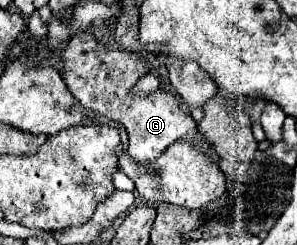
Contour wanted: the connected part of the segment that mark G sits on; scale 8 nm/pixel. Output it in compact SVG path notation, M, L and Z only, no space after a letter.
M78 32L64 48L62 66L64 66L64 82L68 90L84 108L90 108L126 128L130 138L128 154L136 162L156 160L160 152L164 152L166 146L176 140L202 138L196 122L192 120L192 116L180 110L174 94L168 94L160 88L148 96L132 94L132 88L138 84L138 80L152 72L142 54L134 54L126 50L108 50L94 38L94 34Z

